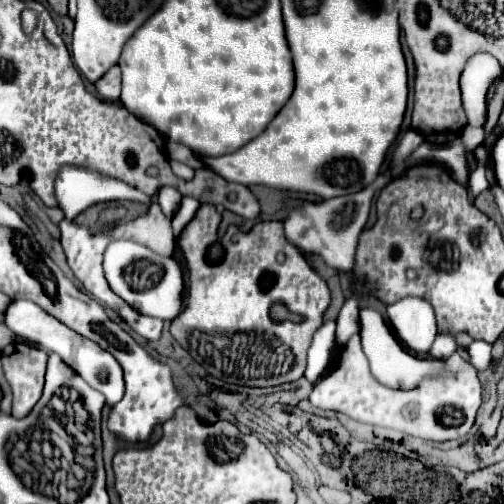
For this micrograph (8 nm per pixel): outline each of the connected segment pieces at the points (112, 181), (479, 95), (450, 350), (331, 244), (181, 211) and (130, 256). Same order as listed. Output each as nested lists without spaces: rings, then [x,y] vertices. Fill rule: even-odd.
[[[63,165],[55,177],[55,199],[57,199],[57,207],[63,211],[65,221],[73,221],[79,213],[83,213],[85,209],[97,205],[97,203],[111,203],[111,201],[133,201],[133,203],[143,203],[143,205],[151,205],[149,197],[141,191],[137,191],[135,187],[123,183],[121,179],[109,177],[105,173],[87,169],[87,167],[73,167],[73,165]]]
[[[475,53],[465,63],[459,79],[461,101],[467,115],[467,123],[473,127],[485,125],[487,117],[487,93],[489,87],[503,75],[503,67],[489,53]]]
[[[441,333],[441,335],[437,335],[437,339],[433,341],[433,347],[431,347],[429,355],[435,357],[435,359],[447,359],[447,357],[451,357],[451,355],[455,353],[455,349],[457,349],[455,337],[449,335],[449,333]]]
[[[369,185],[367,189],[361,189],[359,193],[327,199],[321,203],[305,203],[303,209],[291,211],[283,223],[287,241],[301,247],[305,253],[321,255],[323,261],[337,271],[353,273],[353,255],[357,247],[357,237],[367,223],[375,189],[377,185]]]
[[[183,197],[181,199],[181,205],[179,205],[177,213],[173,215],[173,231],[175,231],[175,235],[179,235],[179,231],[183,231],[185,223],[193,219],[197,209],[199,209],[199,201],[197,199],[193,199],[193,197]]]
[[[115,239],[105,249],[103,269],[111,291],[117,293],[141,315],[159,317],[159,319],[175,319],[179,315],[181,293],[183,293],[183,273],[175,259],[161,257],[135,241]]]

